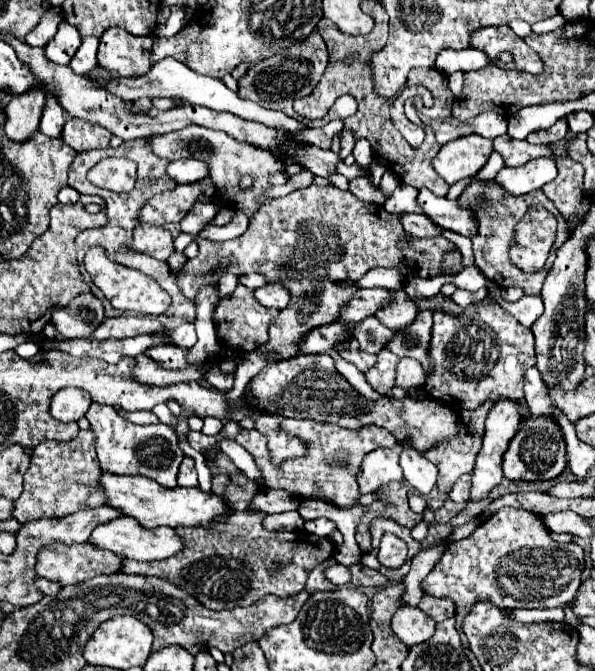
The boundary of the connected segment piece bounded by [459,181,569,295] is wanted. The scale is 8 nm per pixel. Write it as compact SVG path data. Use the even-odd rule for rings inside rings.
M473 181L463 193L461 193L461 205L469 205L473 209L473 213L477 213L477 223L479 223L479 235L473 237L473 255L475 255L475 265L481 269L481 273L485 273L485 277L489 281L493 281L497 287L521 287L525 291L525 295L539 295L541 293L541 285L553 265L553 259L555 259L555 251L569 239L569 233L565 229L565 219L553 202L547 197L545 193L539 189L539 191L533 191L533 193L527 193L525 197L509 197L507 193L501 193L501 189L497 189L497 185L493 185L493 181L485 181L485 183L479 183L479 181ZM533 205L543 205L549 212L551 212L557 220L556 239L553 243L553 249L548 255L547 263L543 267L541 273L521 273L507 257L507 249L509 249L509 243L513 239L513 229L517 225L517 221L521 221L521 217L525 215L525 211Z

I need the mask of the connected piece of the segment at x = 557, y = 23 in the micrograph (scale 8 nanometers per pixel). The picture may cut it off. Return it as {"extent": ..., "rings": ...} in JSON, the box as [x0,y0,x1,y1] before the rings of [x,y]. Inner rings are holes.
{"extent":[531,14,567,34],"rings":[[[557,14],[549,19],[539,21],[533,24],[531,27],[533,32],[543,34],[562,27],[565,25],[565,23],[567,23],[567,20],[562,18],[562,15]]]}

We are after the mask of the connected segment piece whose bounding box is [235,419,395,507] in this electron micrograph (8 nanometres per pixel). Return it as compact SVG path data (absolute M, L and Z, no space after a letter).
M283 419L281 427L287 433L293 433L307 441L307 455L299 459L289 459L281 467L273 467L269 461L269 453L265 451L265 437L257 433L255 429L247 431L243 429L235 441L245 447L253 459L257 461L261 475L263 475L263 487L271 489L285 489L293 493L293 497L307 499L315 489L321 489L327 497L327 503L333 503L337 507L353 505L359 499L357 493L357 469L361 467L361 461L365 453L379 449L379 447L393 447L395 439L387 435L381 427L365 427L365 429L343 429L339 425L321 425L317 421L297 421L297 419Z

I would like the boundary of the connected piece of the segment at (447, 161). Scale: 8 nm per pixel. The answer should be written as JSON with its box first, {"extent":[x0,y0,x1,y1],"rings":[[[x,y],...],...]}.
{"extent":[433,135,493,185],"rings":[[[467,135],[443,145],[437,157],[433,159],[433,167],[445,179],[445,183],[453,185],[459,179],[473,177],[487,163],[491,153],[493,153],[491,139]]]}

